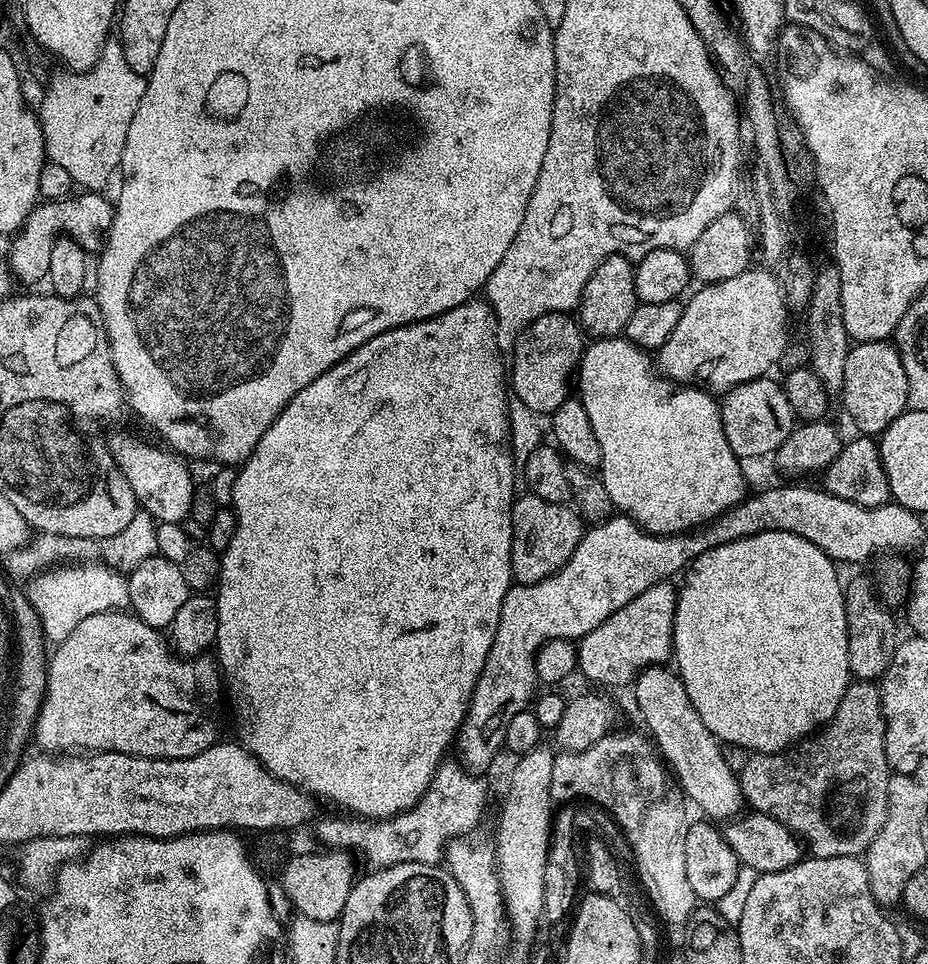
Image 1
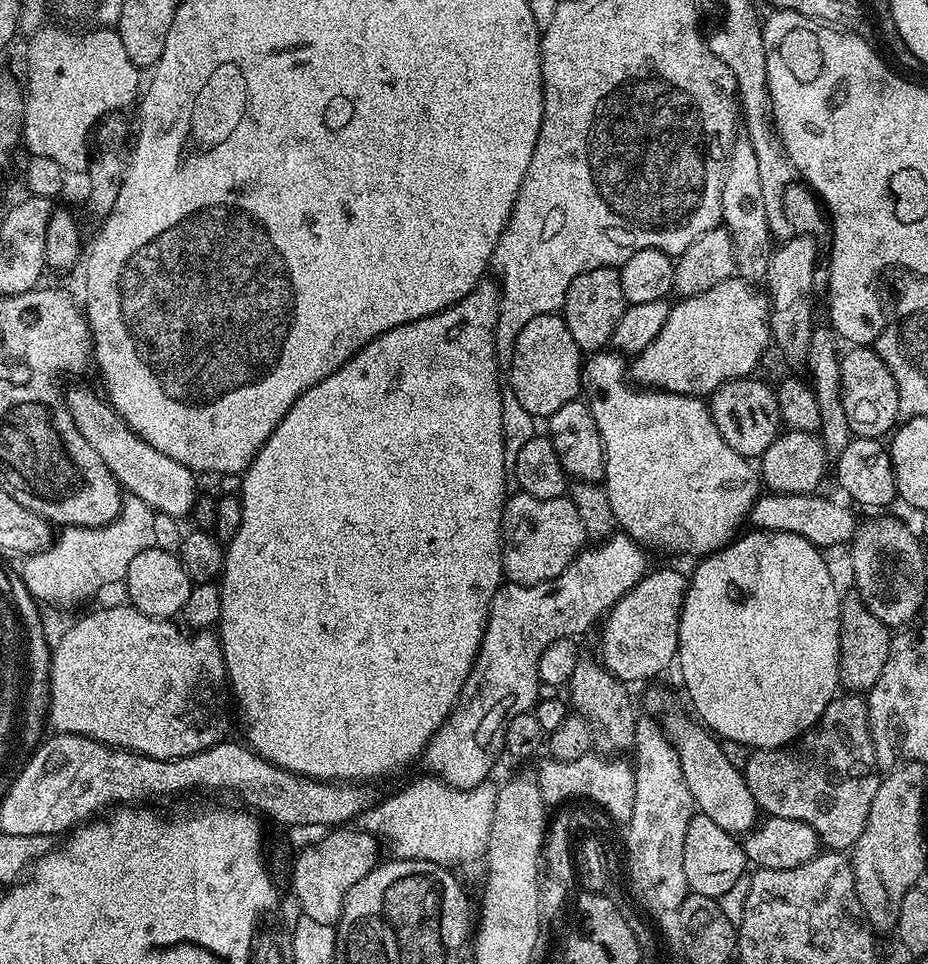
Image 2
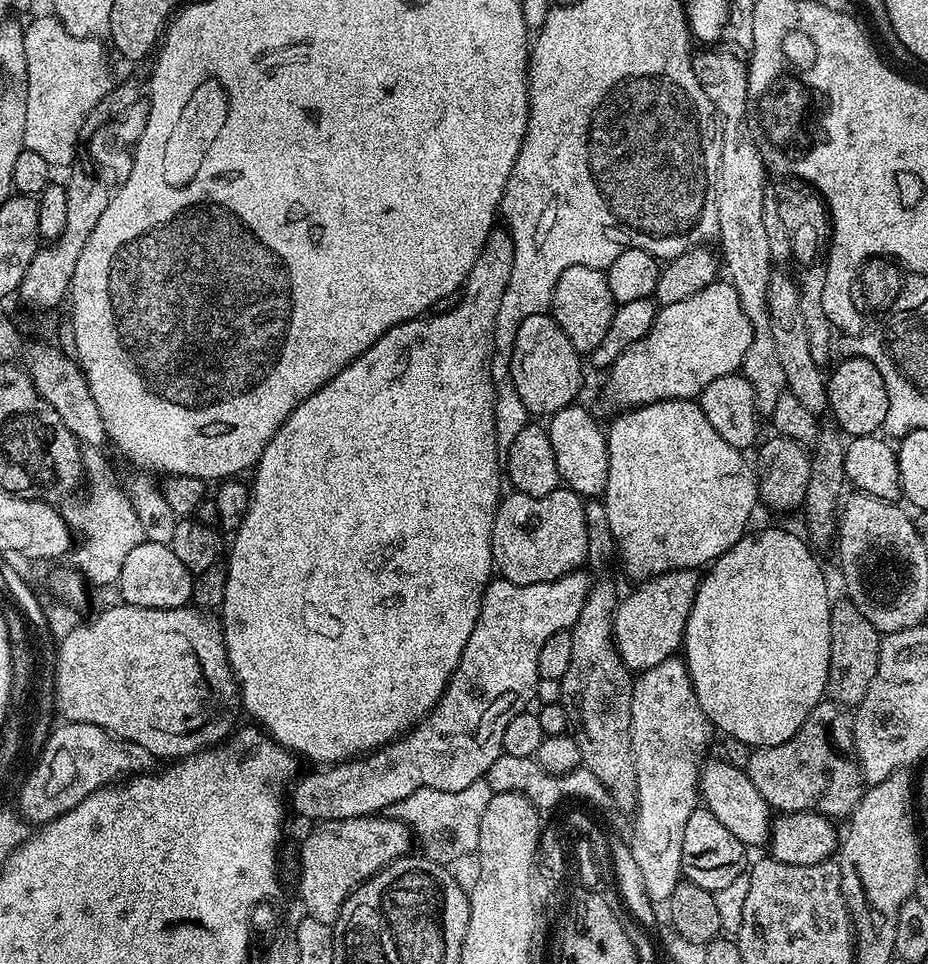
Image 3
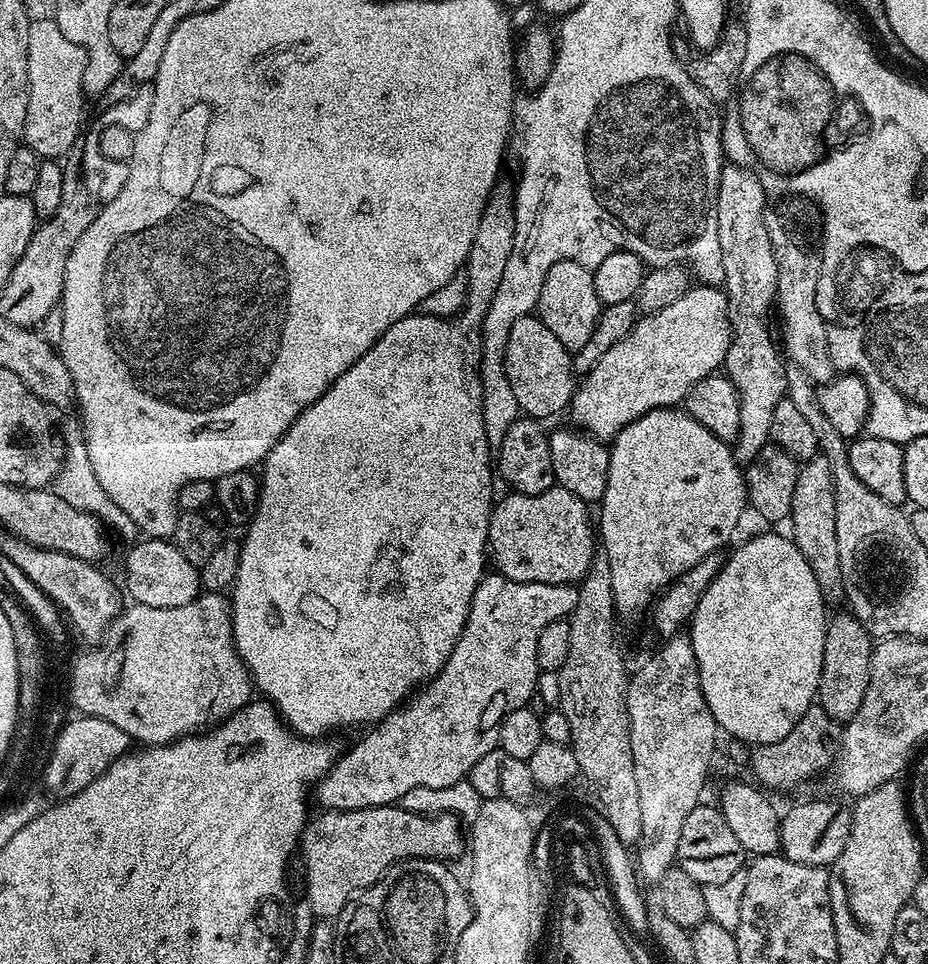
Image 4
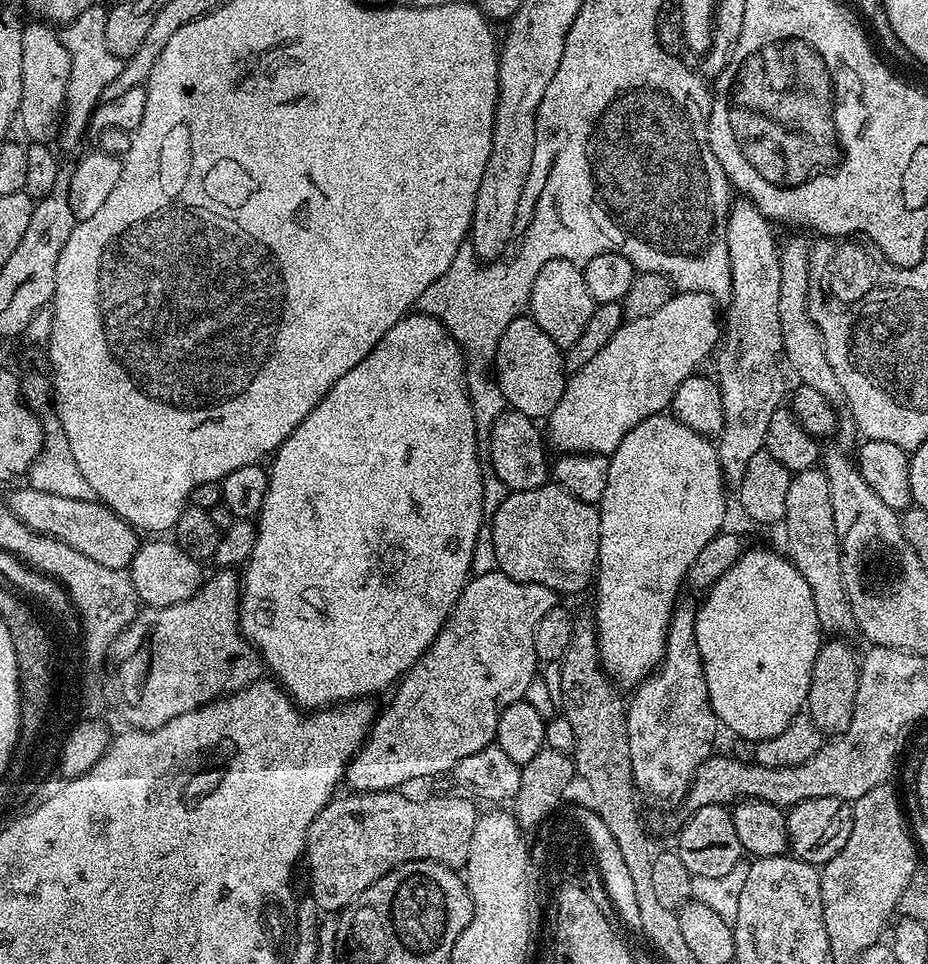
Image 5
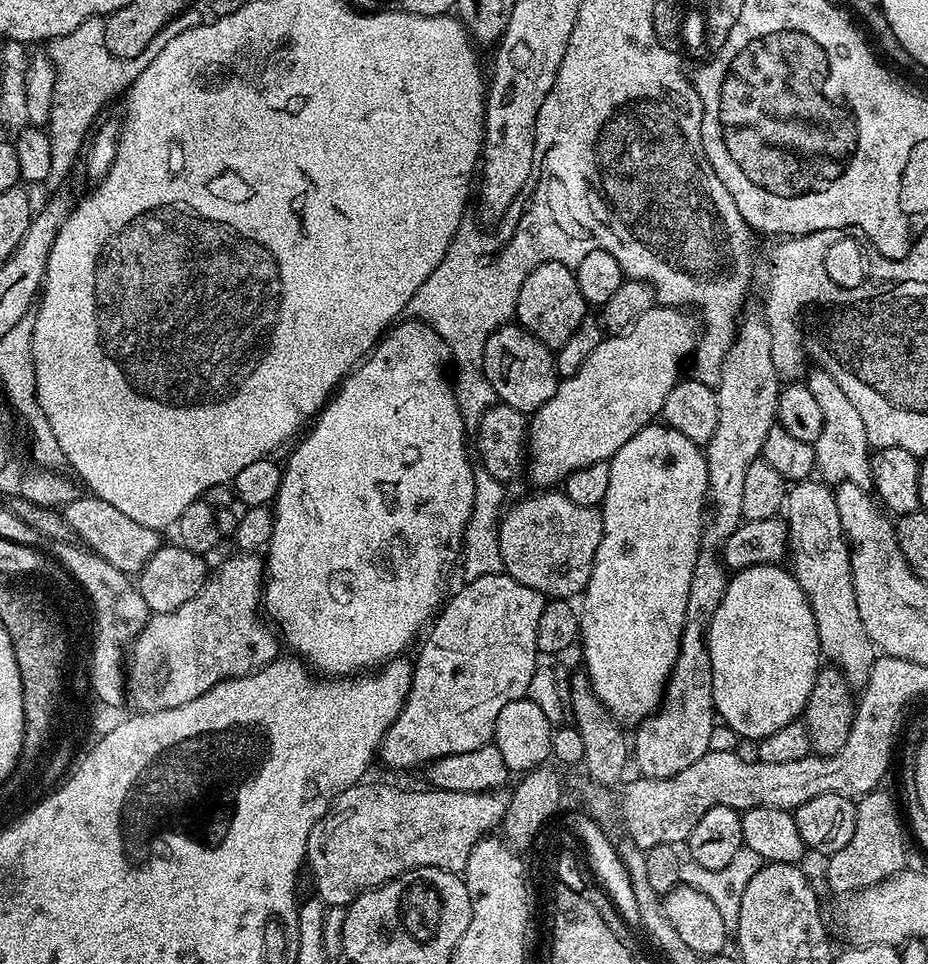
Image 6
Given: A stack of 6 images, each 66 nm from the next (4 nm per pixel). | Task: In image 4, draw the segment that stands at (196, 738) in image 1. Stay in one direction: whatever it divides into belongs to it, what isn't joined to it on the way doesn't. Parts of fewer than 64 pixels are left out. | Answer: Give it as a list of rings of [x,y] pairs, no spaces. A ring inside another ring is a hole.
[[[204,592],[196,596],[186,606],[170,606],[169,608],[155,608],[154,606],[142,606],[133,603],[132,608],[125,607],[120,615],[112,621],[112,624],[104,633],[102,639],[89,652],[84,652],[72,664],[72,677],[68,680],[68,692],[72,695],[72,704],[77,709],[77,713],[86,716],[97,716],[106,722],[114,722],[118,730],[125,732],[129,741],[139,743],[144,746],[155,746],[157,744],[172,744],[179,740],[181,736],[190,736],[209,726],[215,726],[235,714],[238,709],[249,703],[254,696],[254,685],[252,676],[248,673],[248,668],[244,665],[244,660],[238,654],[236,643],[232,641],[232,609],[227,595],[219,592]]]

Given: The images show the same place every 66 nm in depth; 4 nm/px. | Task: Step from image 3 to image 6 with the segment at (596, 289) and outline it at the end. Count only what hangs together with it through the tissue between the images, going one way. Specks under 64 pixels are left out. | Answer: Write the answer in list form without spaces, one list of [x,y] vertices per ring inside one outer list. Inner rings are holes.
[[[542,262],[542,266],[519,281],[516,293],[515,319],[520,327],[553,350],[566,346],[570,334],[578,330],[590,312],[590,305],[582,298],[582,290],[578,290],[575,271],[562,262]]]

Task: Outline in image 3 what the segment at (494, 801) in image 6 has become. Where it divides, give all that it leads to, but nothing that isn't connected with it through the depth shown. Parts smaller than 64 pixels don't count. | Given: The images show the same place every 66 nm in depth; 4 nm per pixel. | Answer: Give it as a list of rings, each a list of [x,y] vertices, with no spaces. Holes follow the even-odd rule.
[[[390,814],[346,818],[345,820],[326,820],[315,825],[316,828],[304,840],[300,848],[300,892],[298,899],[306,902],[308,916],[325,925],[335,925],[340,917],[342,906],[349,896],[365,884],[371,876],[381,872],[388,864],[409,855],[411,844],[414,844],[414,833],[407,824],[395,820]]]

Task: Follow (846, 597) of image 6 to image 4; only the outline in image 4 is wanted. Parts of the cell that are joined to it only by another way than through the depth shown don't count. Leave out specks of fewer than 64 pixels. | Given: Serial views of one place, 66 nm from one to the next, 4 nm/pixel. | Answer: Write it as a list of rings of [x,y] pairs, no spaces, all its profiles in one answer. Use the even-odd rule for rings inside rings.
[[[822,454],[800,464],[798,483],[794,486],[794,502],[790,525],[790,539],[802,552],[802,558],[810,564],[814,578],[818,580],[825,593],[841,587],[840,563],[838,562],[838,534],[836,533],[836,503],[834,502],[834,474],[830,462]]]

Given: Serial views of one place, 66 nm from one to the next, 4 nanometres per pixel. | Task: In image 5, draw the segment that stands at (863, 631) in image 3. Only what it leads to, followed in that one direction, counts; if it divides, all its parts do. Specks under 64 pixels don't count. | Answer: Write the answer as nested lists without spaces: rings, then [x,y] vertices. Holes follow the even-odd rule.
[[[832,638],[829,642],[821,643],[818,654],[814,658],[814,666],[810,674],[810,690],[806,701],[806,714],[810,717],[816,728],[828,738],[841,736],[846,730],[846,726],[850,726],[850,718],[854,718],[854,694],[858,694],[858,674],[860,673],[860,660],[858,652],[847,644],[847,639]]]

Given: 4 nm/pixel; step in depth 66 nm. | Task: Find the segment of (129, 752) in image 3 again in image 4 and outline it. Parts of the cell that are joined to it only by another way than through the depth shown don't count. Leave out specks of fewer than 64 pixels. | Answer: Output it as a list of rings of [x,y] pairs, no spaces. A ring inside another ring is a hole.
[[[83,714],[75,717],[77,720],[70,719],[63,725],[52,740],[52,753],[48,756],[48,765],[44,768],[44,784],[56,795],[56,798],[67,798],[77,796],[90,782],[94,782],[98,777],[110,767],[115,760],[129,751],[130,741],[125,732],[118,730],[114,722],[106,722],[97,716],[86,716]]]

